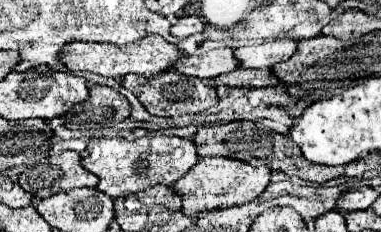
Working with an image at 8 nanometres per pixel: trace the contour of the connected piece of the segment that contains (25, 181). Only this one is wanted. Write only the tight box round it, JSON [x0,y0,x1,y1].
[19,150,97,198]

